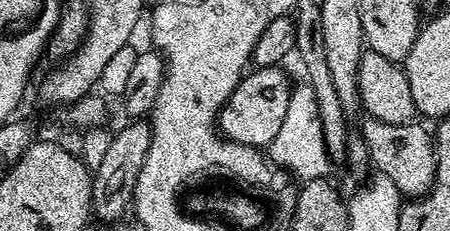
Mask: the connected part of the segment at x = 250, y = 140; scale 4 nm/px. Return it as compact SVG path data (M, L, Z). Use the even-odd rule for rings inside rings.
M280 66L258 67L242 78L229 100L221 107L219 130L225 138L258 149L268 148L275 141L283 125L283 117L287 117L291 94L291 82L281 70Z

